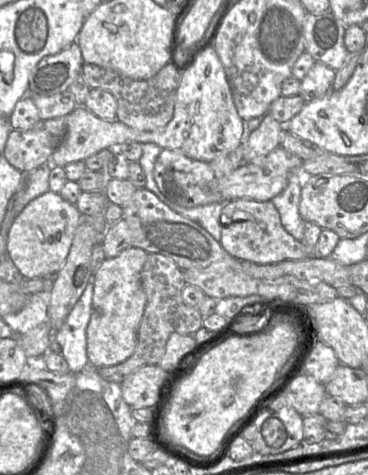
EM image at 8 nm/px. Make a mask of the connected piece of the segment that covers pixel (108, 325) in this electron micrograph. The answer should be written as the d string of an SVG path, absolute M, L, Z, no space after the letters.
M129 247L114 258L106 258L95 273L92 313L86 330L87 357L91 368L121 364L134 353L146 307L141 272L147 256L142 248Z

